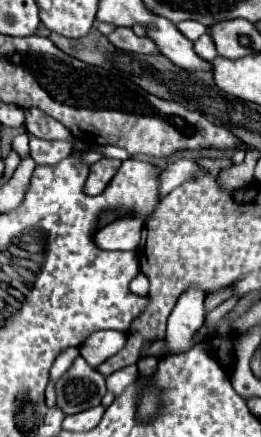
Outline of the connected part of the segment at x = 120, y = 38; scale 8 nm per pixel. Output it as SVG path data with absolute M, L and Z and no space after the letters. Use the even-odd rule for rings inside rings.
M117 28L107 38L109 38L109 42L113 46L117 46L121 50L127 50L127 52L143 52L143 54L155 54L155 52L159 52L157 46L153 46L153 42L149 42L149 38L145 38L145 36L139 38L129 28Z

